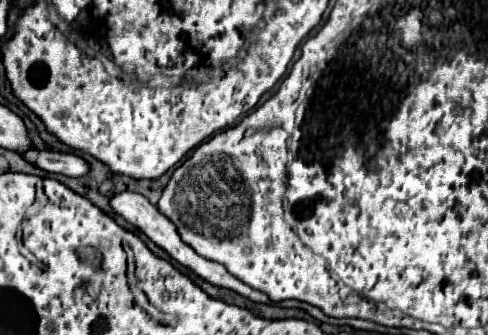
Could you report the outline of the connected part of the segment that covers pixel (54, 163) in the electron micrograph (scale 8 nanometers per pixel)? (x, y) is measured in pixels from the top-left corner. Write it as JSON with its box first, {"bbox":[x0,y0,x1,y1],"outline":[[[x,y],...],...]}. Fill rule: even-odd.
{"bbox":[23,150,91,178],"outline":[[[29,150],[27,154],[23,154],[25,160],[29,160],[31,164],[53,172],[53,174],[63,174],[63,176],[73,176],[73,178],[81,178],[85,174],[91,172],[91,166],[77,154],[69,154],[69,152],[55,152],[55,150]]]}

